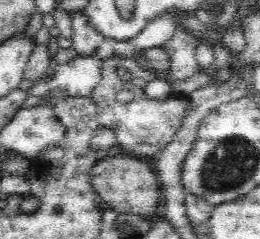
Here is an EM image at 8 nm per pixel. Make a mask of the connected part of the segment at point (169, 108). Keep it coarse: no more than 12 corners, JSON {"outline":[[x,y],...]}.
{"outline":[[100,59],[91,98],[115,146],[158,157],[191,106],[172,91],[148,97]]}

